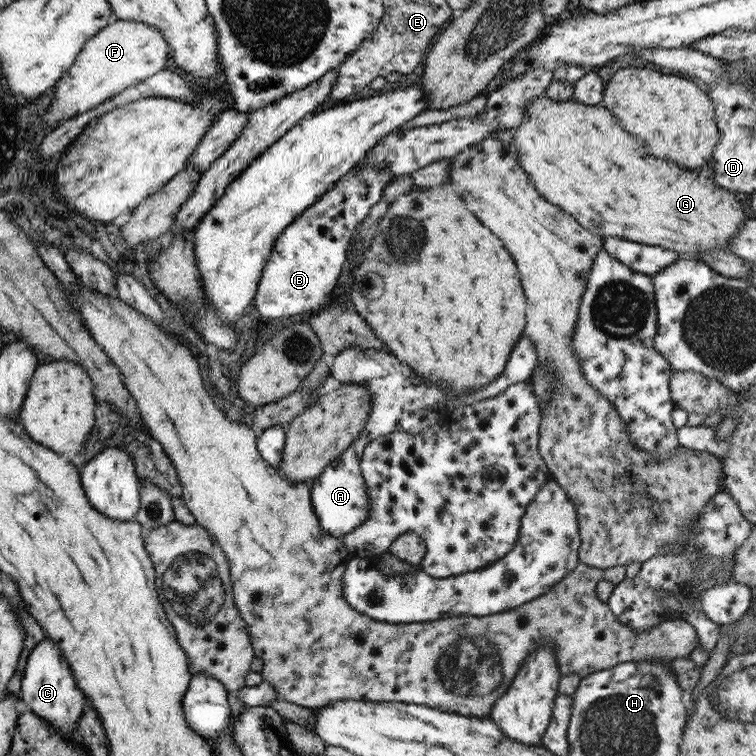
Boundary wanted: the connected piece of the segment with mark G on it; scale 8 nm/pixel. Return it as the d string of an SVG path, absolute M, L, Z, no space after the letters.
M537 96L537 98L531 100L531 104L527 104L527 118L514 131L514 138L511 139L511 142L517 149L517 163L527 173L529 182L533 183L533 187L537 189L542 198L569 213L577 221L577 224L593 234L602 237L617 237L641 245L659 246L663 250L675 252L680 258L698 260L705 250L727 251L727 242L731 242L731 238L737 236L743 220L747 219L747 212L743 208L744 203L737 199L736 193L721 188L713 181L713 167L711 164L687 170L687 168L681 168L675 162L671 164L671 162L665 162L665 160L657 160L651 155L647 156L648 151L645 144L625 132L625 129L617 122L617 118L603 106L585 106L585 104L581 104L573 98L565 100L565 102L561 102L561 100L555 102L549 96Z

